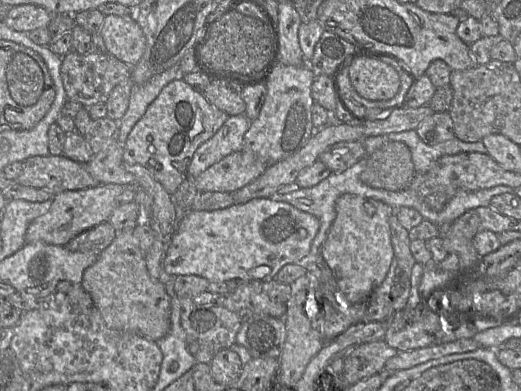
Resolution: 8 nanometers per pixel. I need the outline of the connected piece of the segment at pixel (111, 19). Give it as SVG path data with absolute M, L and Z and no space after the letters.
M105 16L100 34L108 53L130 67L138 63L145 51L145 35L131 17Z

